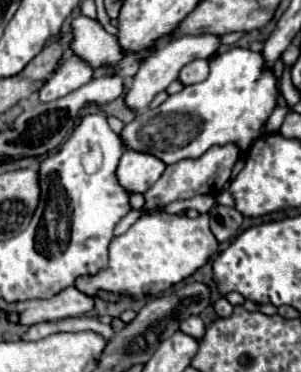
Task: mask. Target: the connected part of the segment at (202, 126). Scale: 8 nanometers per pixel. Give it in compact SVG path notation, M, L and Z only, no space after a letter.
M236 47L210 57L210 75L206 81L186 85L156 109L146 109L136 115L124 125L120 139L126 149L150 153L166 165L182 159L196 159L212 145L236 143L246 151L260 137L260 127L274 111L276 95L276 79L270 69L264 69L262 55Z

